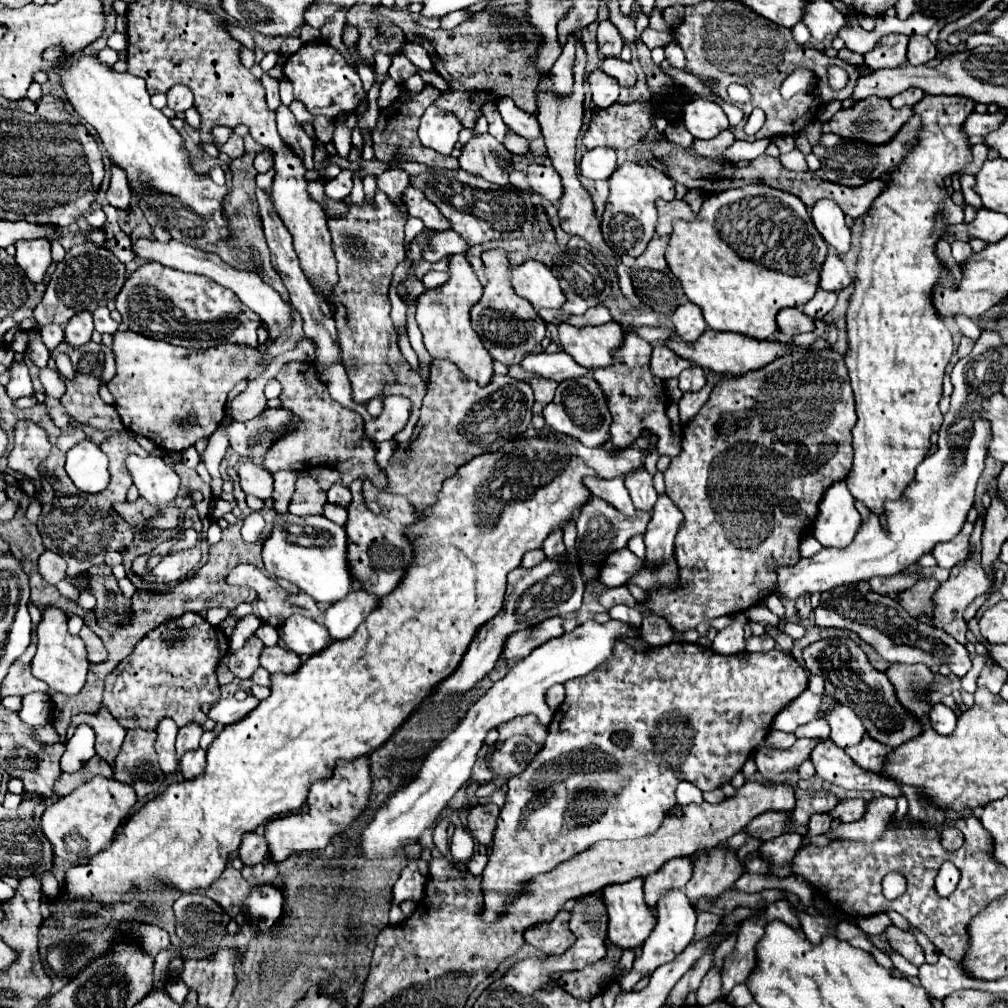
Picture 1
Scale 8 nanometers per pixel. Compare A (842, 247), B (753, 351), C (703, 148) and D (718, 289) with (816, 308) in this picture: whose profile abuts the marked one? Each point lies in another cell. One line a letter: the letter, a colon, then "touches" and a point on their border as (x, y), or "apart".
A: apart
B: apart
C: apart
D: touches (810, 299)

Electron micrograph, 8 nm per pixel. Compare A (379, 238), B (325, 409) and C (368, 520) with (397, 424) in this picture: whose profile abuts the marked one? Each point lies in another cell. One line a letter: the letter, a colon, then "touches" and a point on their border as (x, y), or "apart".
A: touches (402, 395)
B: touches (365, 432)
C: apart

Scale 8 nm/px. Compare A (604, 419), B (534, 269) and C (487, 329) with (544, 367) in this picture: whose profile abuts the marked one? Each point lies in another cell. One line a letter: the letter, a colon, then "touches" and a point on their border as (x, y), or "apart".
A: touches (574, 377)
B: apart
C: touches (530, 355)

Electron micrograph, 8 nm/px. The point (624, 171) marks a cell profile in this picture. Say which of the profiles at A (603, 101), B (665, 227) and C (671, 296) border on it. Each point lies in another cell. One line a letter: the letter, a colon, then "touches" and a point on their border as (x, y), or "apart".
A: apart
B: touches (656, 210)
C: touches (646, 247)

